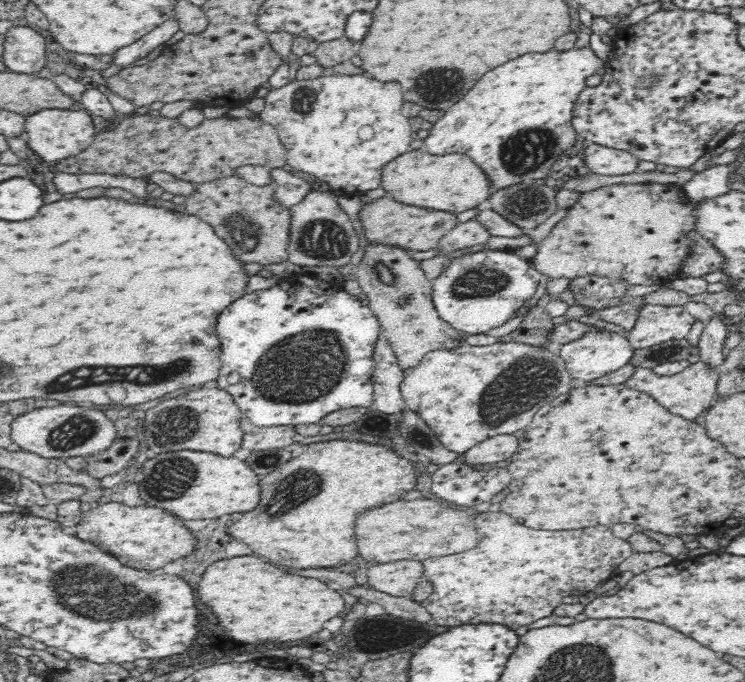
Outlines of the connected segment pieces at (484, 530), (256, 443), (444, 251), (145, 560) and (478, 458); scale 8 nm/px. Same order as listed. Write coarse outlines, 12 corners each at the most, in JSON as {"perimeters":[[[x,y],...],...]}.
{"perimeters":[[[474,513],[470,552],[423,560],[436,626],[516,630],[632,553],[598,525]],[[245,417],[242,449],[294,444],[294,426],[253,426]],[[474,218],[458,223],[438,241],[448,256],[488,242],[489,232]],[[119,502],[85,508],[75,536],[159,572],[197,542],[178,516]],[[512,434],[484,440],[462,454],[460,464],[509,461],[519,448]]]}

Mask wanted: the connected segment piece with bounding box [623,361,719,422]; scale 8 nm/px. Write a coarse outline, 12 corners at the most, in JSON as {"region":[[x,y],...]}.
{"region":[[701,361],[672,376],[636,367],[623,384],[695,422],[717,394]]}

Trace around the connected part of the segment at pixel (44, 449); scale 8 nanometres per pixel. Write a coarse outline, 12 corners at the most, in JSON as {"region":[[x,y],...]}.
{"region":[[93,406],[40,408],[12,422],[20,451],[50,459],[109,450],[115,423]]}

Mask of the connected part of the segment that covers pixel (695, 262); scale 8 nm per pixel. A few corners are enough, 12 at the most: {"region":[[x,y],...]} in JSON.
{"region":[[690,232],[690,256],[682,271],[692,278],[724,272],[726,255]]}

